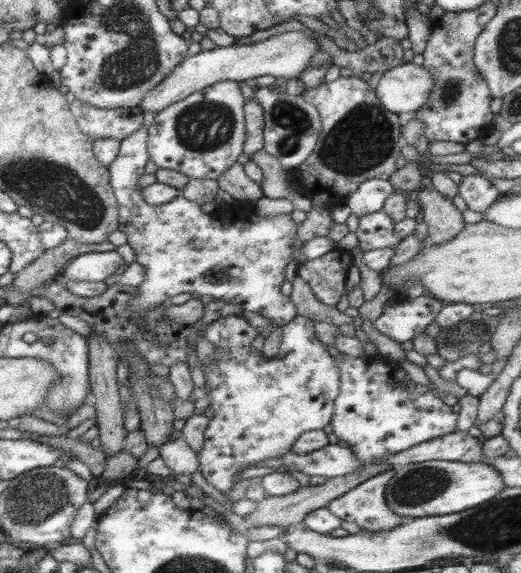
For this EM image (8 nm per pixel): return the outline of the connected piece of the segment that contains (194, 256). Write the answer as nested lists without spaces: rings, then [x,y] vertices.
[[[139,127],[135,132],[120,140],[117,156],[107,166],[109,184],[118,208],[118,230],[125,233],[126,243],[133,249],[134,261],[141,264],[145,271],[145,279],[136,286],[137,293],[127,301],[131,312],[145,312],[155,308],[163,300],[181,294],[181,292],[206,294],[213,299],[225,300],[229,304],[241,306],[243,310],[257,312],[268,318],[274,326],[282,327],[296,314],[293,301],[279,291],[285,280],[283,272],[292,256],[292,241],[296,236],[296,224],[289,214],[273,217],[261,217],[255,214],[253,203],[240,206],[216,208],[213,212],[205,213],[201,205],[187,200],[178,194],[165,204],[153,206],[143,200],[141,190],[137,189],[137,181],[149,160],[146,149],[147,128]]]

